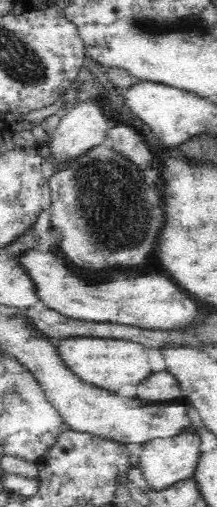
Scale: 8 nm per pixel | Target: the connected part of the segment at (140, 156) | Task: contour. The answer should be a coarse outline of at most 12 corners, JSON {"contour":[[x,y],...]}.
{"contour":[[112,124],[114,152],[148,172],[154,154],[126,124]]}

